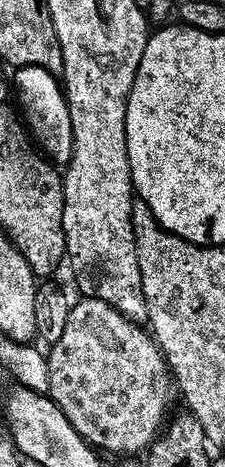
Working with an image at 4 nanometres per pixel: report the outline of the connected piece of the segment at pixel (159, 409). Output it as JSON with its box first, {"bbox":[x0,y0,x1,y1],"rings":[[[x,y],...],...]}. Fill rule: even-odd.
{"bbox":[46,297,174,451],"rings":[[[80,297],[80,300],[75,300],[72,303],[70,317],[66,317],[66,330],[63,331],[62,337],[58,337],[58,341],[50,344],[47,350],[46,394],[48,398],[54,400],[58,405],[58,409],[62,409],[66,421],[70,421],[70,425],[74,425],[76,432],[87,443],[92,444],[93,448],[101,449],[100,447],[105,447],[108,451],[138,451],[144,446],[144,448],[147,448],[157,438],[158,432],[165,426],[166,416],[169,414],[168,398],[171,397],[172,391],[174,395],[174,379],[170,374],[168,360],[165,359],[164,352],[156,346],[153,336],[143,326],[133,323],[124,315],[120,315],[101,299]]]}

